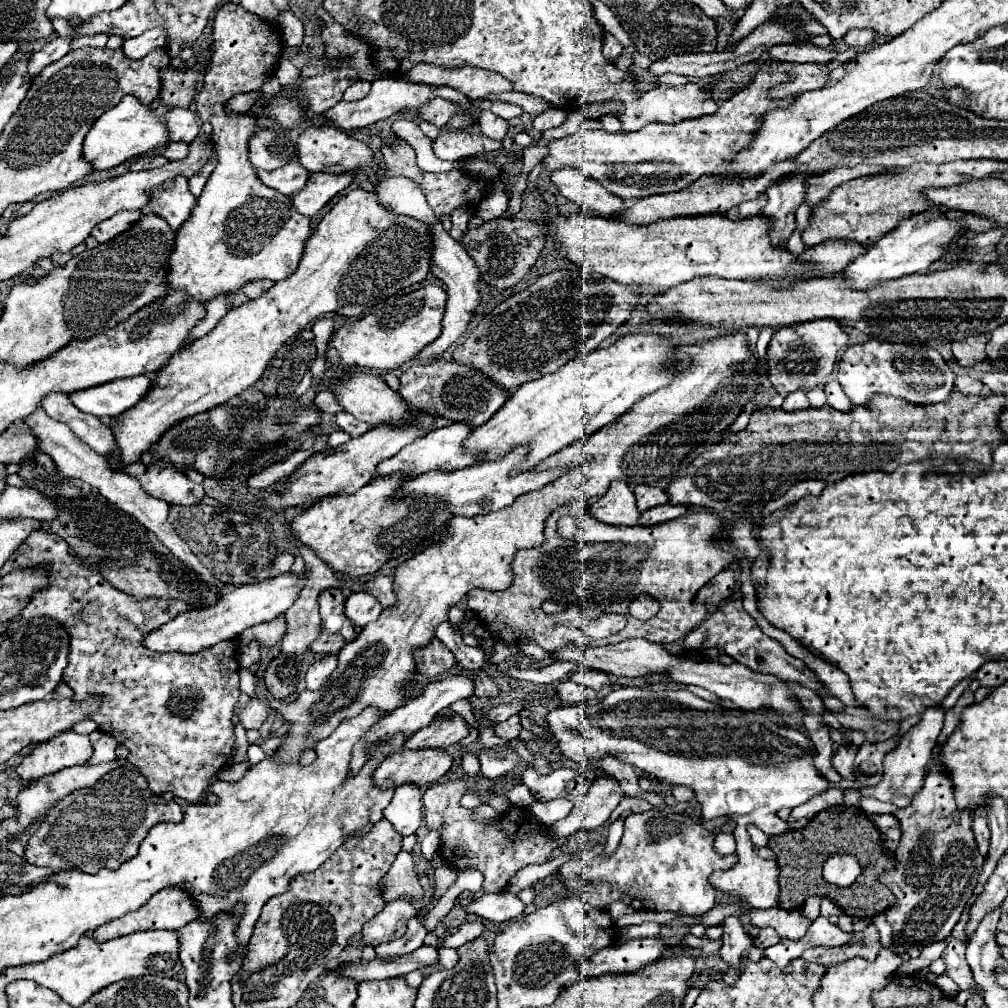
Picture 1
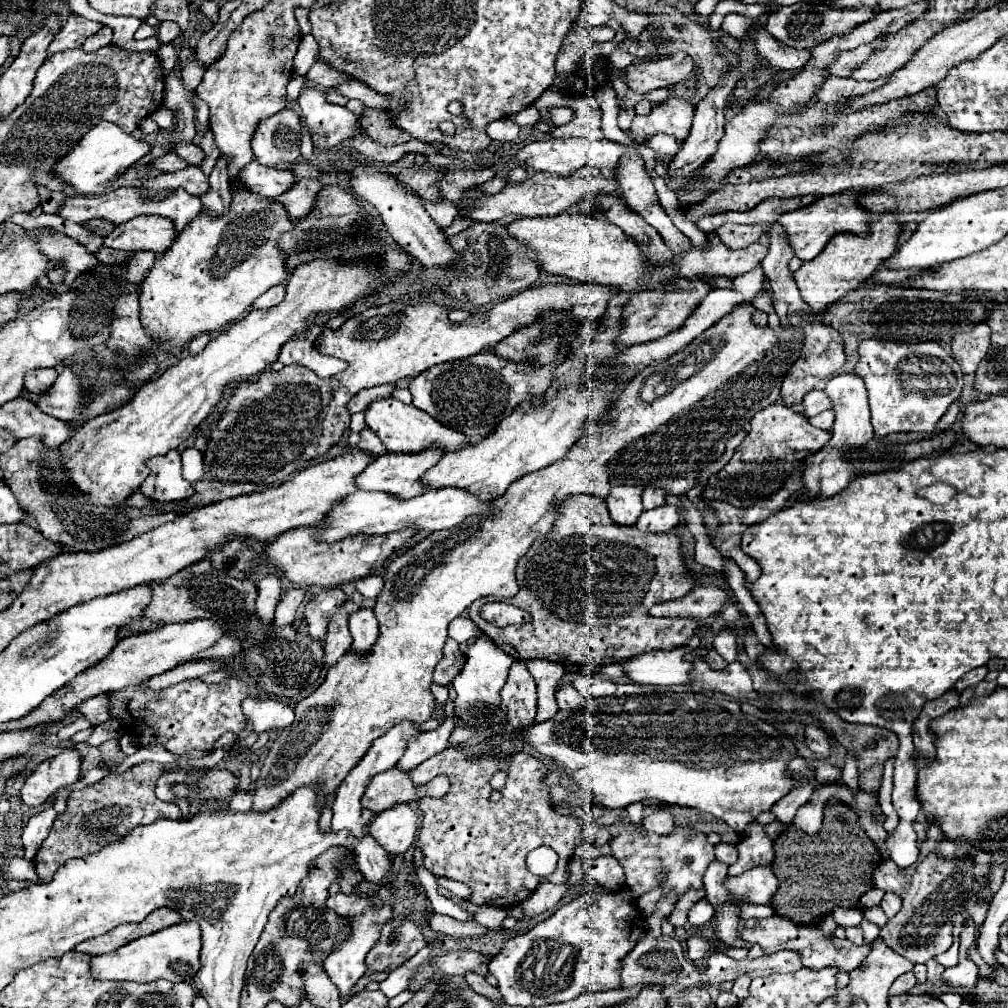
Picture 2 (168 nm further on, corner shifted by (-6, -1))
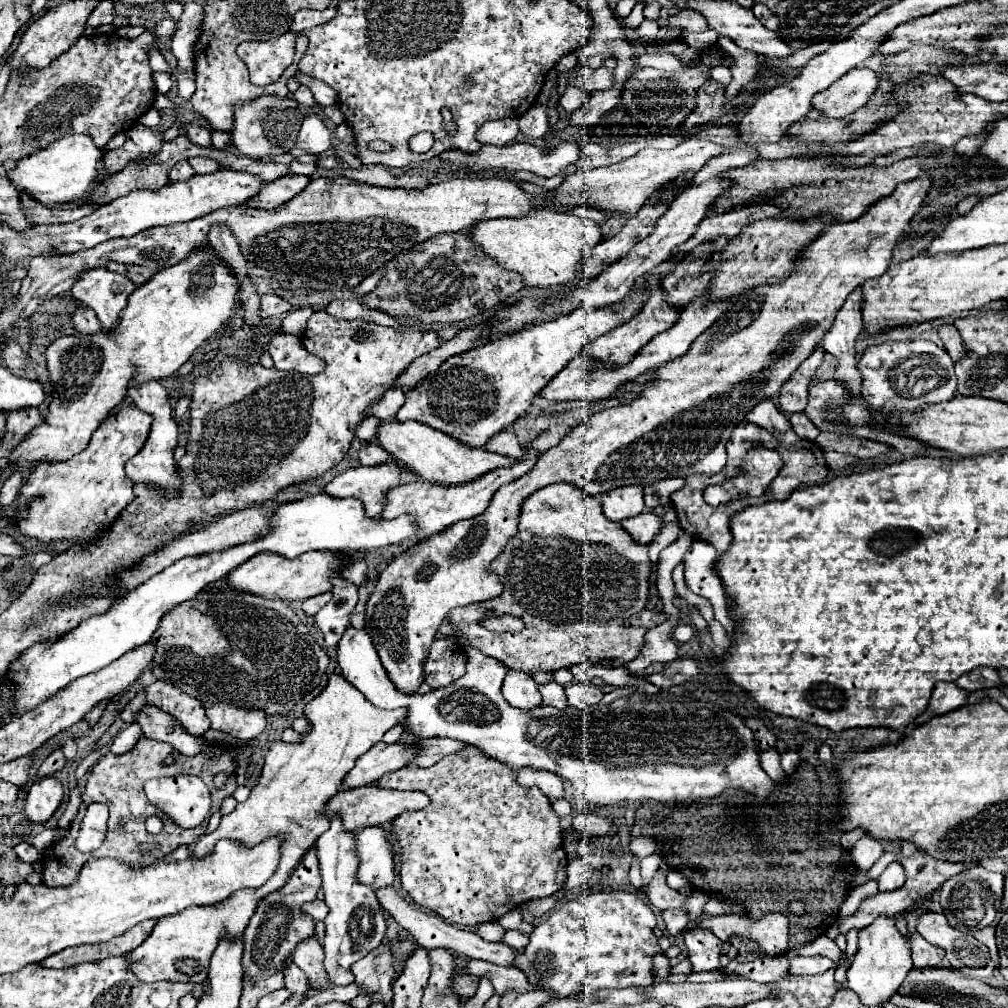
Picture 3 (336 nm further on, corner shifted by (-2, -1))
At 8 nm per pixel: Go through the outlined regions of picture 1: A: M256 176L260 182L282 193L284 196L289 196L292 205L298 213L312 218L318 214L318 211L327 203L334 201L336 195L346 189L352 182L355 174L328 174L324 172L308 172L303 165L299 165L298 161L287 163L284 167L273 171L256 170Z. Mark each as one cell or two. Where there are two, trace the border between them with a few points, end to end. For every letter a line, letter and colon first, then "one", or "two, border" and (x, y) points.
A: two, border (309, 172), (307, 181), (302, 188), (289, 196)

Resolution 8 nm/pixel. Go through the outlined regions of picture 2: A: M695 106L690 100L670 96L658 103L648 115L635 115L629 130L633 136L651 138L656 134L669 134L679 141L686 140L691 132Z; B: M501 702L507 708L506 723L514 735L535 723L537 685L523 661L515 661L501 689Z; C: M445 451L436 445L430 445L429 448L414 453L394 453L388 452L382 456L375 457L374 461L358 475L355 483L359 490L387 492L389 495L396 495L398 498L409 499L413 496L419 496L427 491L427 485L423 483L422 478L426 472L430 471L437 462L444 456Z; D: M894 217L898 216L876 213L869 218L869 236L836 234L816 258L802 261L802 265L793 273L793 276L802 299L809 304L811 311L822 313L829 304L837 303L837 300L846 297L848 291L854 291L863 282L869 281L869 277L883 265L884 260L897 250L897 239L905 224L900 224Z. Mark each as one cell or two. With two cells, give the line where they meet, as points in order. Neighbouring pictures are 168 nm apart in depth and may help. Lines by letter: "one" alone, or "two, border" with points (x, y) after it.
A: one
B: one
C: one
D: one

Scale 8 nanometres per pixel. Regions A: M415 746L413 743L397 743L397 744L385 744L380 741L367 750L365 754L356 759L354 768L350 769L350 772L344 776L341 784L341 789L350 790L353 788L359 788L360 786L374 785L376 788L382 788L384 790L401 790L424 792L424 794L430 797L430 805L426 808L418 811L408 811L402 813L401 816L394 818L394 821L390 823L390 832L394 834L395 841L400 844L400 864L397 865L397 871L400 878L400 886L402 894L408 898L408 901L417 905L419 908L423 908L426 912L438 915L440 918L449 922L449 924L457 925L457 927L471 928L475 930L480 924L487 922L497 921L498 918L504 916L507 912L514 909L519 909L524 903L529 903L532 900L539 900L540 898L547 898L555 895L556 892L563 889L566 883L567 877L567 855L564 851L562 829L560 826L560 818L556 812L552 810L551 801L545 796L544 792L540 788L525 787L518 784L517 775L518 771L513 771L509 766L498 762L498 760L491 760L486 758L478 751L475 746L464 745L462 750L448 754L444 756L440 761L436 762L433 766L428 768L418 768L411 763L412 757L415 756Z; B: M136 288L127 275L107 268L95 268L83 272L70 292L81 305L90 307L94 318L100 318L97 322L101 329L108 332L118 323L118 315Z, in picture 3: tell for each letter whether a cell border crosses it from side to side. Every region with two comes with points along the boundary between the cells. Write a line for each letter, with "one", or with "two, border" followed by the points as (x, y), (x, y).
A: two, border (410, 763), (382, 774), (373, 784)
B: one

